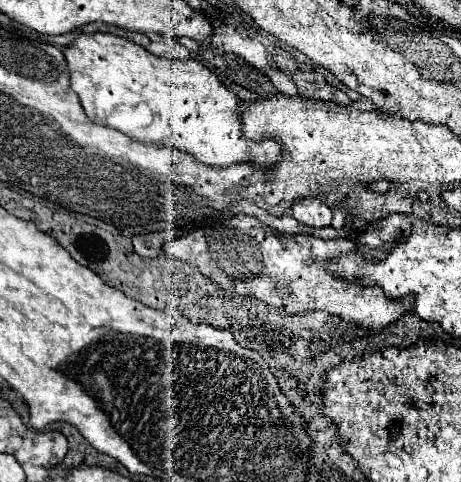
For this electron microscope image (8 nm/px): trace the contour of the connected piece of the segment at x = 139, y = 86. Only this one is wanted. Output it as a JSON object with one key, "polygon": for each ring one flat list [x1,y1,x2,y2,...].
{"polygon":[[80,33,64,51,70,71,70,87,80,97,86,115,98,123,122,131,124,135,142,143,164,143,178,147,198,161,208,165,230,165,236,161,254,161,258,167,270,167,280,159,280,145,274,141,252,143,242,135,238,115,240,99,228,91,213,71,193,60,170,60,148,53,144,47,134,45,110,33]]}

